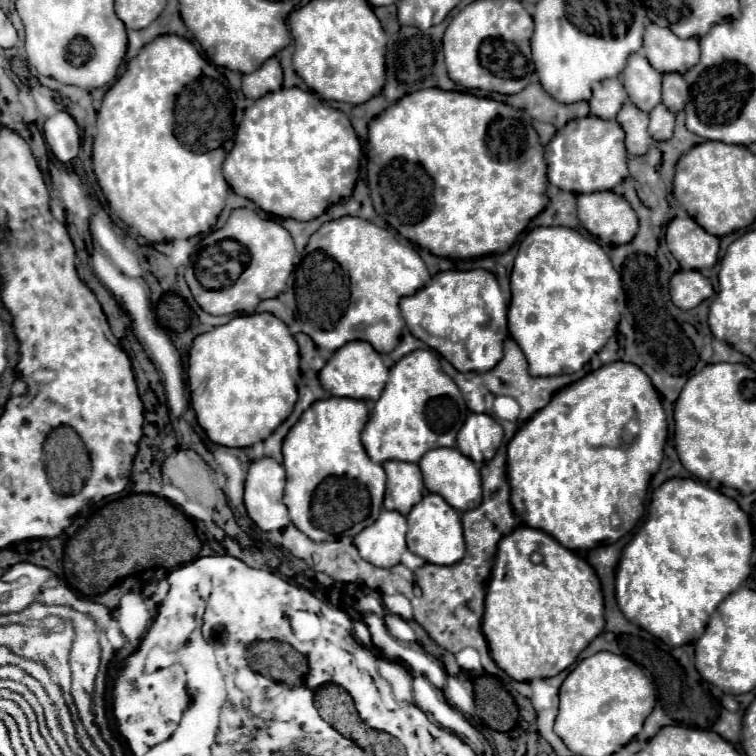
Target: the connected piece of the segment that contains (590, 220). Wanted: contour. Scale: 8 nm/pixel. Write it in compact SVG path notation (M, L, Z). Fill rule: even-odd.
M613 191L577 195L577 211L583 227L609 245L629 243L639 227L631 205Z

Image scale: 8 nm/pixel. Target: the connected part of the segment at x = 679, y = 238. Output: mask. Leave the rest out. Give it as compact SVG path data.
M677 217L667 227L667 247L681 269L709 269L717 263L719 239L691 217Z

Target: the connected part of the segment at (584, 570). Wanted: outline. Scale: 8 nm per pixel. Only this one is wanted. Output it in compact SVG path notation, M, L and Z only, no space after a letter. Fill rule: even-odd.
M517 527L499 541L491 583L487 589L483 614L483 635L489 643L495 663L515 681L531 681L535 677L553 677L575 663L577 655L603 631L603 593L593 567L571 549L565 549L551 535Z

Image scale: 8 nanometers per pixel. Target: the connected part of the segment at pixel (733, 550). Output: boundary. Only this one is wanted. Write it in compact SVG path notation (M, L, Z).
M667 479L653 491L647 521L623 549L615 579L617 605L631 623L671 647L695 643L703 635L707 619L717 605L750 576L753 550L749 517L735 499L697 479Z

